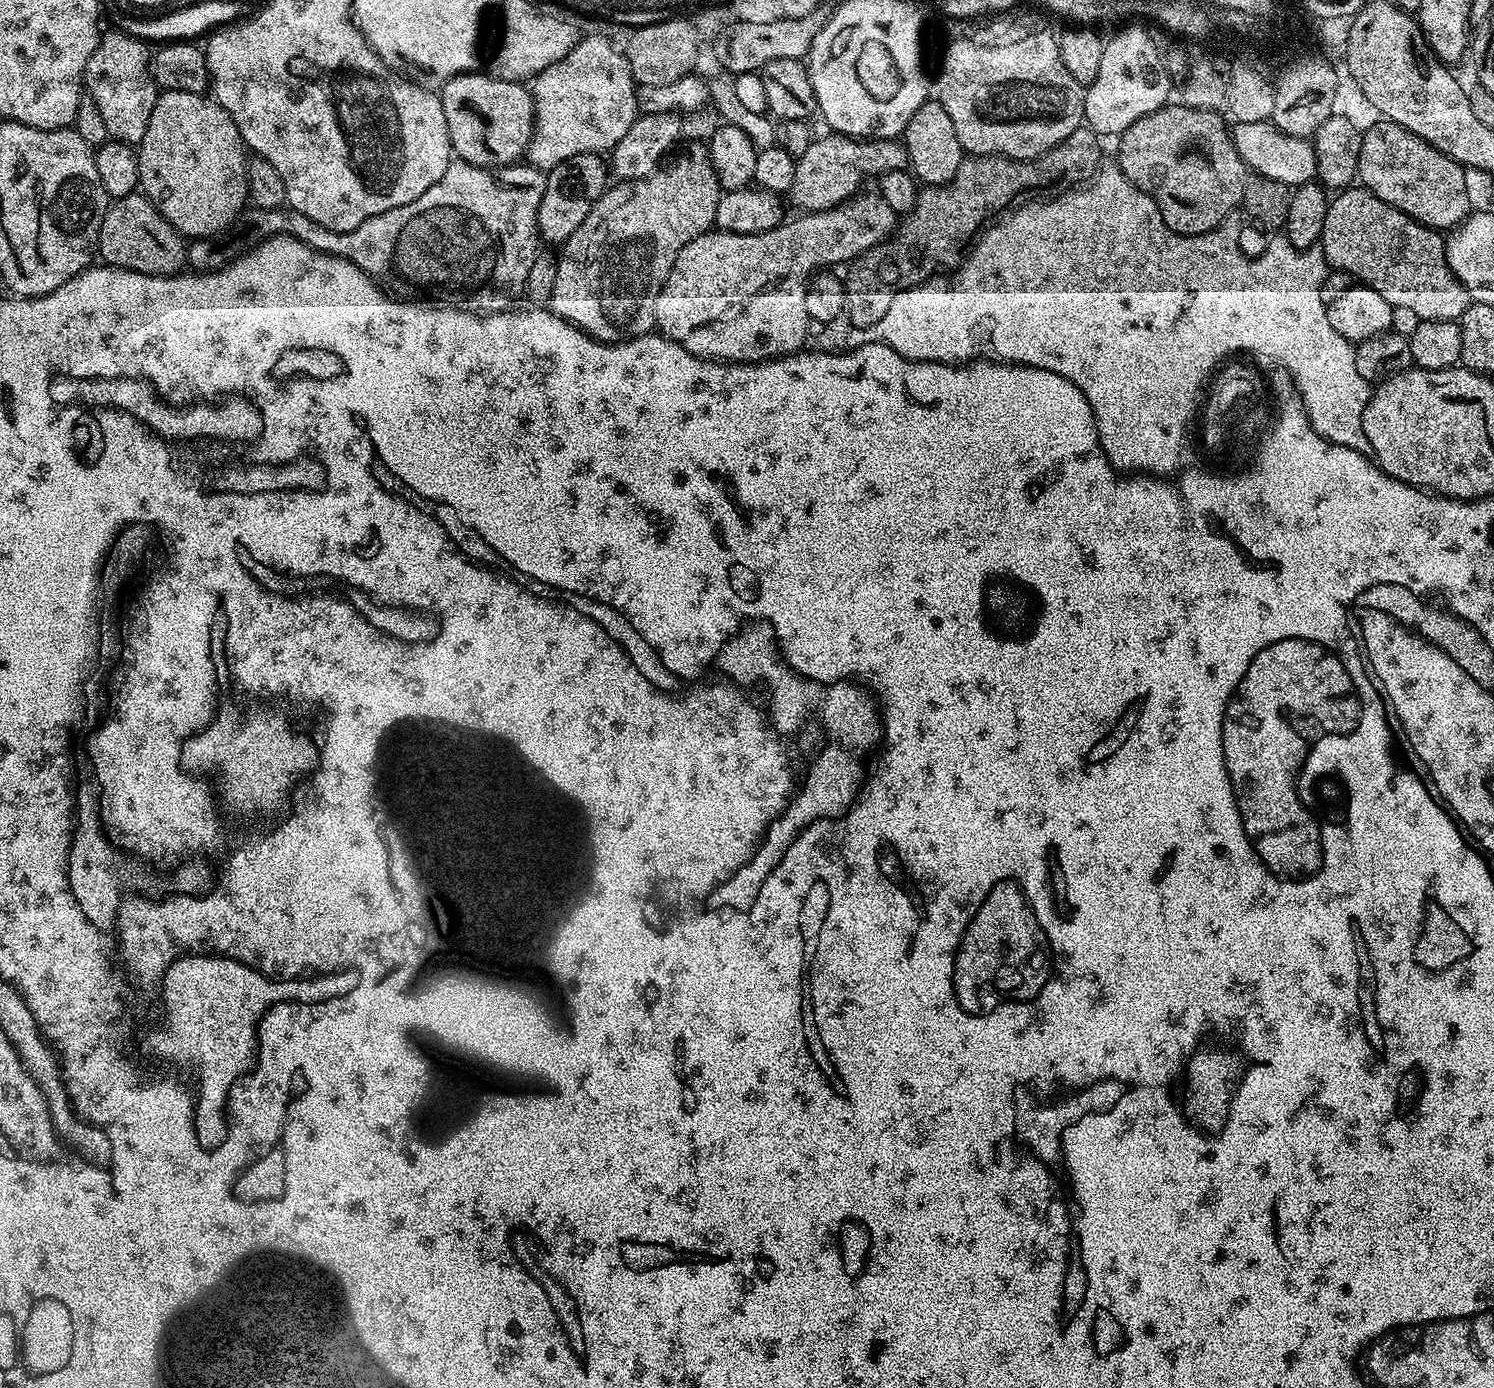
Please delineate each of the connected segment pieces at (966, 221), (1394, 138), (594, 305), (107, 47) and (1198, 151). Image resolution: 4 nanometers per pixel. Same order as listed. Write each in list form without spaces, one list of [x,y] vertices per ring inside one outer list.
[[[1082,126],[1036,160],[969,155],[950,182],[921,187],[916,205],[899,221],[891,239],[866,250],[847,265],[848,276],[845,275],[843,281],[849,325],[852,328],[874,326],[874,322],[890,310],[890,302],[894,302],[899,292],[925,283],[943,273],[940,272],[943,268],[959,269],[981,233],[1017,202],[1028,198],[1023,196],[1045,192],[1043,195],[1051,198],[1061,190],[1072,190],[1091,181],[1102,163],[1100,144],[1101,137]]]
[[[1381,119],[1379,123],[1363,129],[1360,138],[1362,150],[1358,154],[1356,167],[1359,183],[1378,198],[1382,198],[1382,202],[1402,210],[1412,220],[1417,220],[1427,228],[1451,230],[1468,219],[1473,209],[1470,199],[1466,196],[1466,183],[1463,177],[1465,166],[1448,157],[1442,150],[1436,149],[1434,145],[1428,144],[1417,134],[1396,125],[1394,121]]]
[[[692,142],[687,147],[688,149],[677,160],[669,159],[667,163],[651,172],[646,178],[613,183],[605,188],[594,202],[590,214],[586,214],[586,222],[582,222],[582,226],[578,226],[578,230],[574,230],[574,234],[570,234],[570,238],[562,246],[561,252],[564,253],[559,253],[556,273],[554,274],[554,294],[550,301],[550,311],[555,316],[569,320],[574,327],[581,328],[586,335],[593,336],[594,339],[602,341],[603,344],[621,344],[623,340],[647,336],[656,328],[656,299],[674,266],[674,258],[682,250],[682,246],[686,246],[686,242],[698,238],[715,225],[714,210],[718,210],[718,198],[722,194],[720,183],[714,174],[714,166],[708,153],[707,143]]]
[[[123,30],[105,31],[100,45],[90,54],[90,62],[84,71],[84,83],[90,99],[98,106],[106,130],[113,141],[139,146],[142,134],[150,123],[150,114],[154,111],[154,102],[158,95],[156,77],[152,74],[152,60],[149,45],[137,36],[129,36]]]
[[[1165,106],[1138,118],[1134,126],[1120,133],[1120,157],[1118,163],[1122,174],[1138,190],[1142,190],[1158,206],[1166,226],[1179,236],[1197,236],[1219,228],[1229,219],[1244,199],[1246,169],[1242,158],[1234,150],[1229,129],[1224,128],[1225,117],[1219,111],[1200,111],[1185,106]]]

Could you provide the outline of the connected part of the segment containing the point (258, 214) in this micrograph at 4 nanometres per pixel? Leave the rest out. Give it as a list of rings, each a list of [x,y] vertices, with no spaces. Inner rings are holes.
[[[456,158],[448,165],[446,174],[442,174],[442,178],[438,178],[438,182],[434,182],[434,186],[430,186],[430,190],[426,190],[426,194],[421,194],[418,198],[414,198],[414,202],[406,202],[406,206],[398,206],[394,210],[386,210],[382,214],[374,214],[374,218],[366,218],[366,222],[362,222],[362,226],[358,226],[349,232],[326,230],[326,226],[318,226],[318,222],[314,222],[311,218],[306,218],[306,214],[298,214],[298,210],[294,210],[287,206],[276,209],[260,209],[255,206],[249,207],[247,211],[243,213],[239,223],[231,229],[230,235],[227,238],[193,239],[186,248],[186,264],[189,269],[195,270],[197,273],[214,272],[217,268],[225,268],[228,263],[244,255],[249,248],[255,248],[256,245],[261,244],[262,241],[268,239],[270,236],[293,236],[314,250],[325,252],[331,256],[341,256],[350,262],[354,262],[354,266],[361,268],[366,275],[371,276],[372,279],[377,282],[396,279],[405,280],[406,283],[413,284],[413,286],[424,295],[421,297],[431,298],[441,305],[463,306],[467,311],[481,314],[487,314],[489,312],[507,312],[515,305],[512,303],[514,303],[519,296],[522,296],[524,292],[524,283],[526,282],[526,274],[530,272],[530,266],[534,266],[534,258],[538,251],[538,229],[536,226],[538,222],[538,206],[542,202],[542,194],[546,190],[547,181],[548,177],[541,169],[533,168],[532,165],[527,162],[517,162],[503,168],[479,168],[470,162]]]

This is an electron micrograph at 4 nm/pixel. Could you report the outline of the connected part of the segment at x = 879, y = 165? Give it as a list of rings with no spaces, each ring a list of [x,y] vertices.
[[[817,135],[806,152],[796,158],[790,199],[801,213],[830,210],[835,204],[851,200],[861,191],[860,183],[864,176],[879,178],[885,172],[903,172],[909,167],[908,151],[899,139],[861,140],[855,136],[827,135]]]

